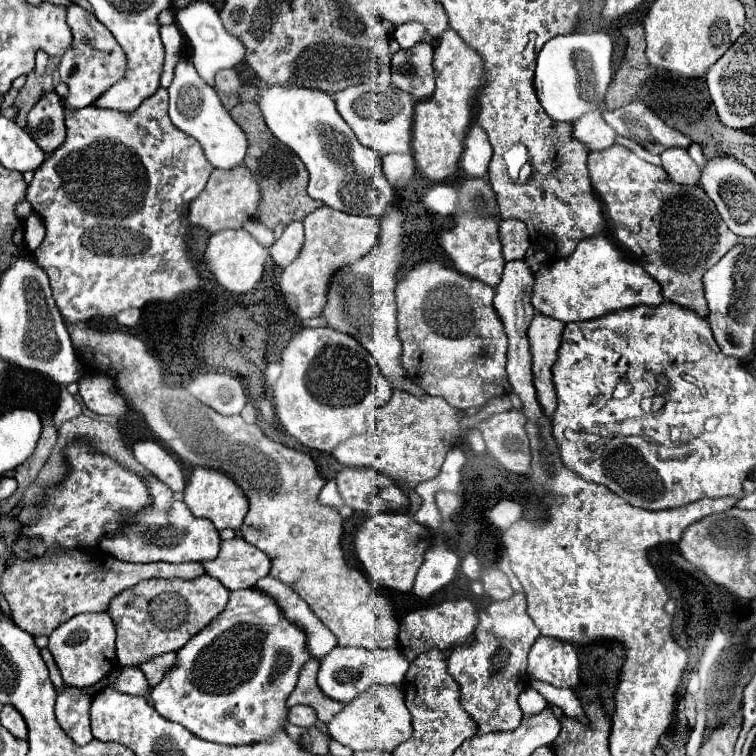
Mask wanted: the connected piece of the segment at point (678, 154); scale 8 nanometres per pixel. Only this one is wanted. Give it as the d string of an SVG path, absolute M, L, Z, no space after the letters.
M665 150L661 154L661 160L663 160L663 170L675 184L685 184L685 186L699 184L701 170L685 150Z

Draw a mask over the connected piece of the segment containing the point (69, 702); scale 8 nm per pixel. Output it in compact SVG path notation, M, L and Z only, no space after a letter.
M121 667L110 672L101 679L101 684L95 684L87 690L83 688L67 688L57 694L57 704L55 704L55 716L63 732L79 746L85 746L87 742L93 740L91 736L91 726L89 726L89 704L91 704L91 694L99 692L101 688L113 683L119 676Z

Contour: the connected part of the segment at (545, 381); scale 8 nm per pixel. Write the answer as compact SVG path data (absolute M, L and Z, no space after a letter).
M537 312L527 330L533 354L533 382L537 388L537 398L549 418L553 416L553 408L557 406L551 382L551 366L557 360L563 328L565 328L563 322Z

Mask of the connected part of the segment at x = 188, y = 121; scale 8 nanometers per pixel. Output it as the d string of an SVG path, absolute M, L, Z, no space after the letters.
M179 60L175 68L175 78L169 86L169 118L179 130L193 136L203 146L205 156L213 164L213 168L233 170L243 164L243 158L247 154L245 132L235 120L231 120L231 114L221 104L219 94L209 84L205 84L205 80L197 74L195 66L189 60Z

